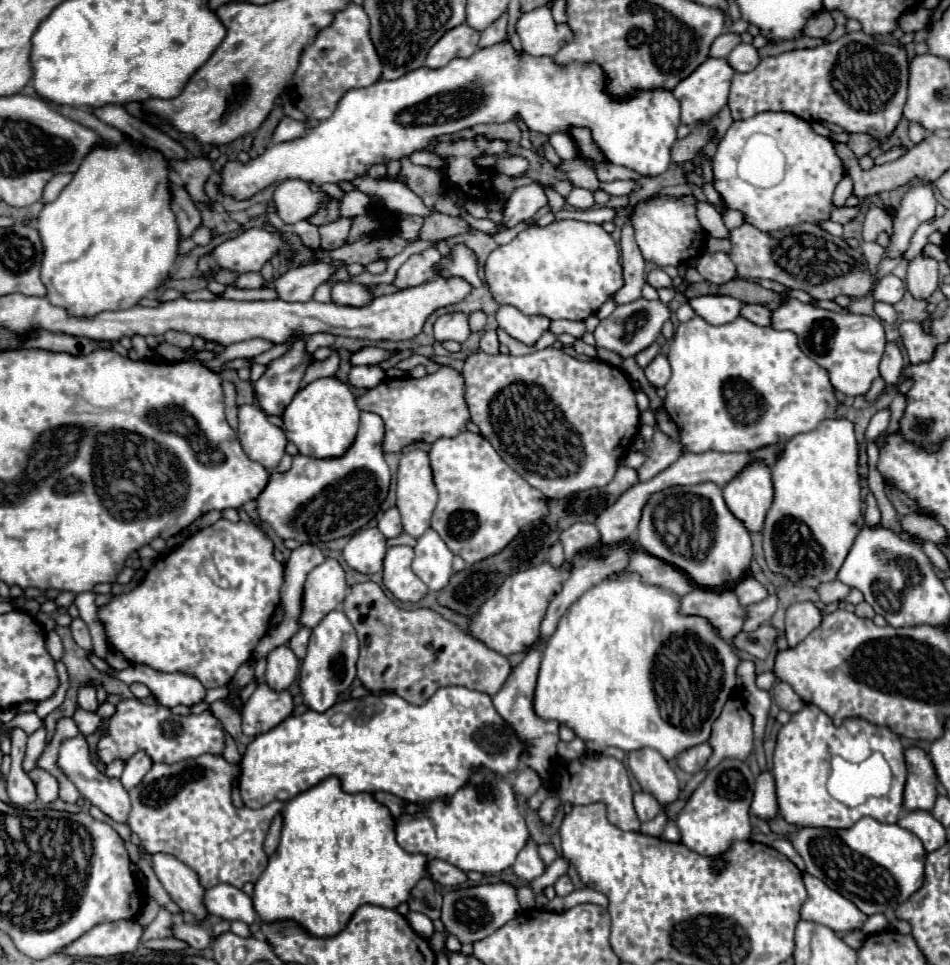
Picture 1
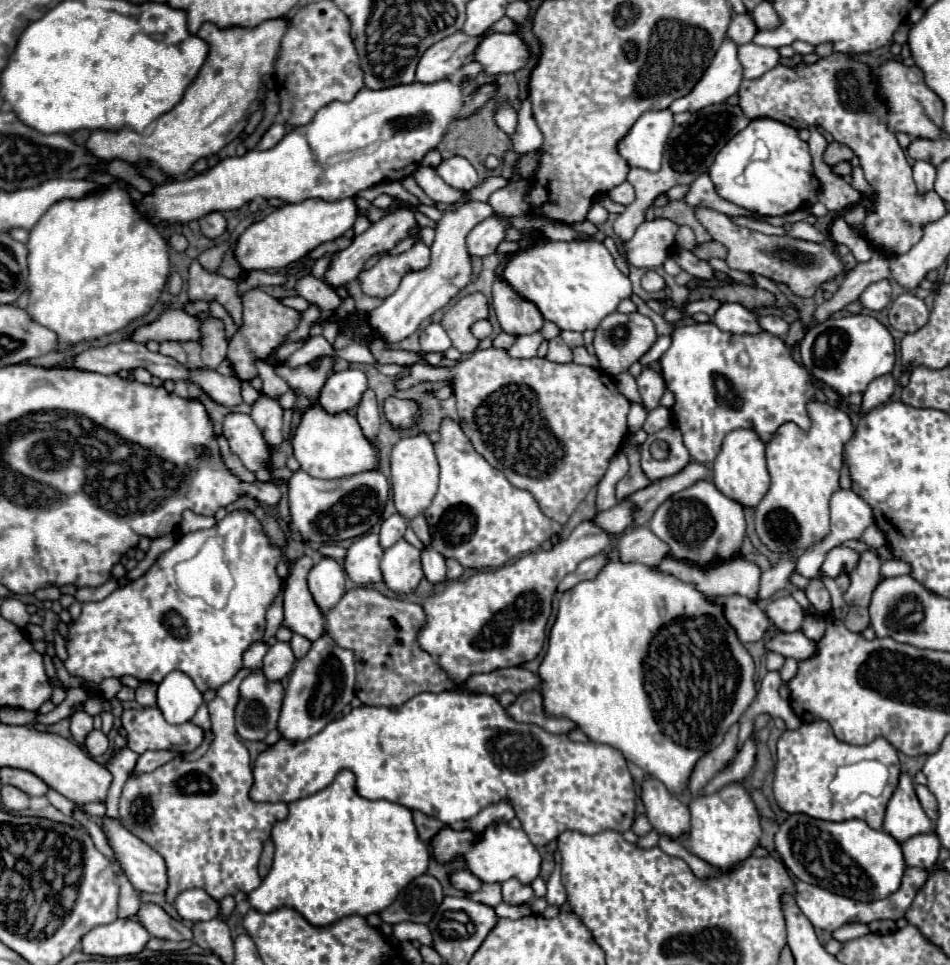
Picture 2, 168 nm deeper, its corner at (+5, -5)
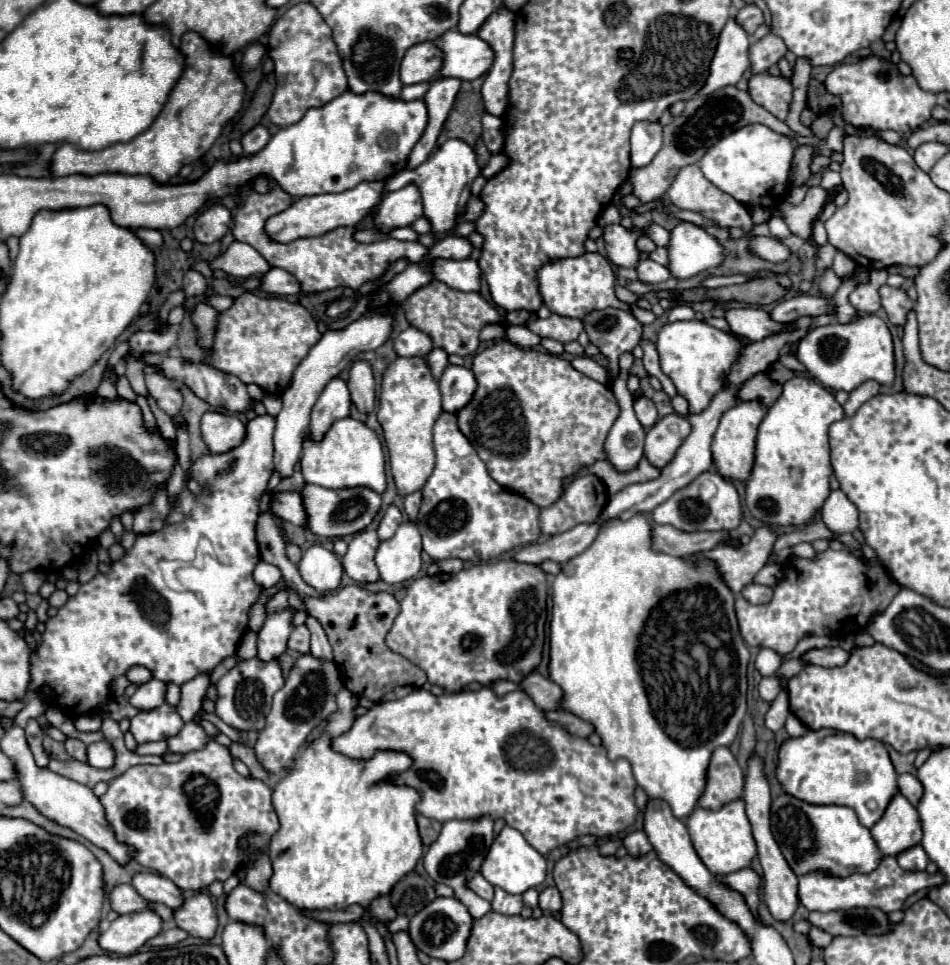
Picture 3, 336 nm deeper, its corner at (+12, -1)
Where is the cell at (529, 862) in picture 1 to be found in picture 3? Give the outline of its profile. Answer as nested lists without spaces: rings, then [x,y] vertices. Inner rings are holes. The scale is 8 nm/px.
[[[496,887],[496,895],[492,901],[492,911],[502,913],[502,915],[518,915],[522,911],[522,897],[520,895],[510,895]]]

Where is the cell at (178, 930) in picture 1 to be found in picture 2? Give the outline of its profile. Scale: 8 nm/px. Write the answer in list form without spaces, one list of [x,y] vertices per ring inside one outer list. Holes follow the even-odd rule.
[[[145,903],[139,913],[139,923],[143,927],[147,927],[147,931],[157,937],[157,939],[171,939],[171,941],[193,941],[193,935],[191,935],[191,929],[185,927],[183,923],[175,921],[173,917],[169,917],[159,905],[153,905],[153,903]]]

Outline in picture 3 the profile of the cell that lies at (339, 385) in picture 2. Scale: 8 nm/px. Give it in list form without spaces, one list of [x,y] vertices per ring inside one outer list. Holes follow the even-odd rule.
[[[334,377],[324,391],[320,393],[316,405],[312,407],[312,415],[310,415],[310,439],[312,441],[320,441],[324,437],[324,433],[332,427],[334,421],[344,419],[350,415],[350,393],[348,393],[348,385],[346,381],[342,381],[340,377]]]

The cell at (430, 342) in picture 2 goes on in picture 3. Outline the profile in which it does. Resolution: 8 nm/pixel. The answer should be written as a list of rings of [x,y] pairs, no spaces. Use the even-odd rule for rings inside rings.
[[[408,327],[394,339],[394,351],[402,357],[426,357],[432,351],[432,341],[426,333]]]

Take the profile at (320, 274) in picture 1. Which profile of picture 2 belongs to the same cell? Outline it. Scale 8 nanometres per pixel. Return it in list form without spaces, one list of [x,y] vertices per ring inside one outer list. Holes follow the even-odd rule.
[[[397,209],[397,211],[389,213],[389,215],[385,215],[383,219],[379,219],[377,223],[373,223],[365,233],[357,235],[357,237],[353,239],[353,243],[351,243],[347,249],[339,251],[339,253],[333,257],[333,261],[329,263],[329,267],[327,267],[327,271],[325,271],[325,283],[329,283],[329,285],[333,285],[335,289],[339,289],[339,287],[347,285],[349,281],[357,279],[359,273],[361,273],[363,263],[365,263],[371,255],[375,255],[375,253],[387,253],[397,241],[405,239],[405,237],[409,235],[409,229],[415,227],[415,225],[417,225],[417,221],[415,221],[415,217],[413,217],[413,213],[411,213],[409,209]]]

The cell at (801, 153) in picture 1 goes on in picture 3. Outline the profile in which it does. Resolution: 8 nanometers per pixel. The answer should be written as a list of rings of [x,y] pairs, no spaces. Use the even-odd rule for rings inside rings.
[[[746,125],[732,135],[714,143],[700,159],[704,177],[720,191],[730,193],[740,203],[752,207],[762,205],[774,209],[786,195],[790,163],[794,155],[794,143],[786,135],[780,135],[764,125]]]

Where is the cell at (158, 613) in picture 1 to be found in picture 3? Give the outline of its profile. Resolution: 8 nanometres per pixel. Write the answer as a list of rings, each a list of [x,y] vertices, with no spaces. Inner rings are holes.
[[[270,415],[256,417],[256,419],[252,419],[252,421],[246,425],[246,437],[244,437],[244,441],[242,441],[238,447],[234,447],[232,451],[228,451],[228,453],[224,453],[224,455],[212,455],[212,453],[208,453],[208,455],[198,457],[198,459],[190,465],[190,473],[186,475],[186,481],[188,481],[188,479],[198,481],[200,487],[202,487],[202,491],[200,491],[198,495],[194,495],[194,493],[188,491],[188,487],[184,487],[182,493],[176,495],[174,501],[172,501],[172,505],[170,505],[168,517],[192,517],[192,519],[188,519],[188,521],[182,523],[182,525],[184,525],[184,531],[192,531],[192,533],[196,533],[198,537],[204,537],[204,539],[208,539],[208,541],[212,543],[212,549],[214,549],[214,551],[212,551],[212,555],[208,555],[208,557],[204,559],[206,569],[202,569],[202,587],[200,587],[196,593],[194,593],[194,591],[174,591],[174,589],[170,589],[170,587],[166,585],[166,581],[164,581],[164,577],[162,577],[162,571],[160,571],[158,563],[160,563],[162,559],[166,559],[166,553],[168,553],[168,549],[170,549],[168,543],[166,543],[166,535],[168,535],[168,533],[170,533],[170,535],[178,535],[178,531],[176,531],[174,527],[164,525],[160,531],[152,531],[152,533],[148,533],[148,535],[138,535],[134,547],[132,547],[130,551],[126,551],[122,559],[110,563],[110,571],[108,571],[108,573],[98,573],[98,575],[96,575],[94,579],[90,579],[88,583],[82,583],[80,589],[78,589],[78,593],[76,593],[74,597],[70,597],[68,603],[66,603],[64,607],[60,607],[58,613],[56,613],[54,617],[48,617],[48,621],[44,623],[46,629],[44,629],[44,633],[42,633],[42,641],[40,641],[40,643],[32,649],[32,653],[30,653],[30,679],[32,679],[32,683],[28,685],[28,693],[36,693],[40,687],[50,687],[50,691],[52,691],[52,695],[54,695],[52,705],[58,707],[66,717],[80,717],[80,715],[98,711],[98,709],[110,699],[110,683],[112,683],[116,677],[126,675],[126,671],[128,671],[130,667],[134,667],[134,665],[148,667],[148,669],[152,671],[152,675],[154,675],[156,679],[160,679],[160,681],[182,685],[182,683],[194,679],[198,673],[212,671],[222,659],[226,659],[226,657],[230,657],[230,655],[236,653],[238,643],[240,643],[242,635],[244,635],[246,629],[248,629],[248,609],[256,603],[256,599],[258,599],[258,595],[260,595],[260,591],[262,591],[262,587],[252,579],[252,571],[254,571],[256,563],[260,561],[258,543],[256,543],[256,519],[258,519],[258,511],[260,511],[260,499],[262,499],[262,495],[266,493],[266,487],[268,487],[268,481],[270,481],[270,475],[272,475],[272,469],[274,469],[274,461],[272,461],[272,455],[274,455],[274,449],[272,449],[272,433],[274,433],[274,419],[272,419]]]

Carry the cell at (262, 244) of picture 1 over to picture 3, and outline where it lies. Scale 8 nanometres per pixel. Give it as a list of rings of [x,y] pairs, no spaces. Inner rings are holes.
[[[362,181],[354,189],[348,189],[342,193],[324,193],[324,195],[300,197],[286,211],[282,211],[282,213],[278,213],[266,221],[266,233],[280,243],[290,243],[290,241],[300,239],[300,237],[324,235],[336,227],[358,225],[374,207],[380,205],[380,201],[384,197],[384,185],[386,185],[386,181]]]

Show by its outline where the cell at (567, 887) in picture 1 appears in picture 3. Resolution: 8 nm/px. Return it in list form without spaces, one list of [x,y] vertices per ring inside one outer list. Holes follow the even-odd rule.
[[[546,887],[540,893],[540,909],[546,911],[546,913],[558,913],[562,909],[560,891],[556,887]]]

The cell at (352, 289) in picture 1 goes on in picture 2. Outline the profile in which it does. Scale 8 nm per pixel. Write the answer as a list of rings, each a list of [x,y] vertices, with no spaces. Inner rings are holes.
[[[313,275],[303,277],[297,287],[295,287],[297,295],[305,297],[309,303],[315,303],[321,311],[337,311],[343,303],[343,299],[337,295],[335,289],[327,287],[323,281],[315,279]]]

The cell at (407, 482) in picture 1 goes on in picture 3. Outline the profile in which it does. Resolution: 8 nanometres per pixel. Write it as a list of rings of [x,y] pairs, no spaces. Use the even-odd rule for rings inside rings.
[[[398,357],[394,359],[382,379],[378,423],[384,429],[384,439],[390,453],[392,477],[398,493],[408,495],[424,487],[426,479],[434,469],[434,447],[432,427],[442,413],[442,395],[438,381],[432,377],[424,357]]]

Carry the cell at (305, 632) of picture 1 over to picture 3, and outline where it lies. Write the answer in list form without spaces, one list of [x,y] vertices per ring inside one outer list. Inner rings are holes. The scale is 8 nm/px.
[[[300,625],[294,629],[294,633],[288,639],[288,647],[298,651],[298,653],[308,653],[310,651],[310,631],[306,625]]]

